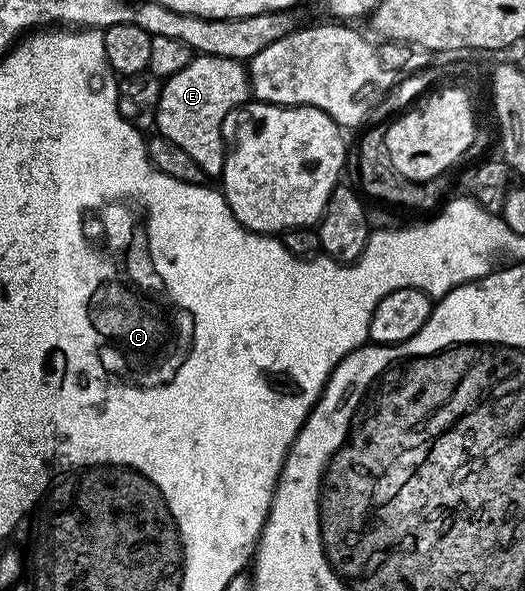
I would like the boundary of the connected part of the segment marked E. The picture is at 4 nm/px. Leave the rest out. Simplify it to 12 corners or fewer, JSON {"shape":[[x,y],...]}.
{"shape":[[196,55],[163,80],[155,130],[223,176],[241,60]]}

